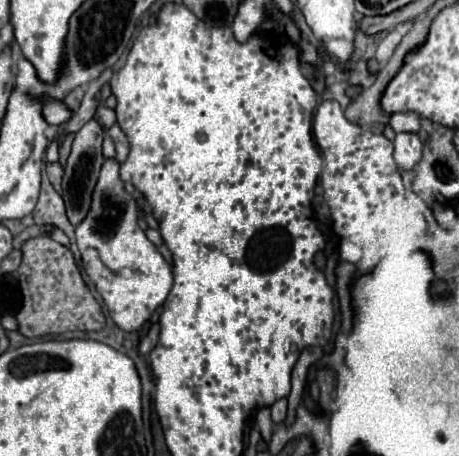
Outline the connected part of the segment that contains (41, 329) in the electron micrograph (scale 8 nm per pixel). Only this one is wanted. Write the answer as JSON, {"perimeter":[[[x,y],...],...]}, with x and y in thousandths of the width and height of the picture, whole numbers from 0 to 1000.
{"perimeter":[[[81,518],[59,526],[46,548],[50,548],[50,575],[41,583],[41,627],[50,640],[50,675],[37,689],[37,706],[41,706],[41,728],[50,737],[89,741],[102,732],[137,732],[150,724],[181,724],[181,728],[220,724],[229,715],[224,680],[194,640],[194,632],[185,627],[176,596],[163,579],[163,566],[146,539],[111,526],[107,518]]]}

